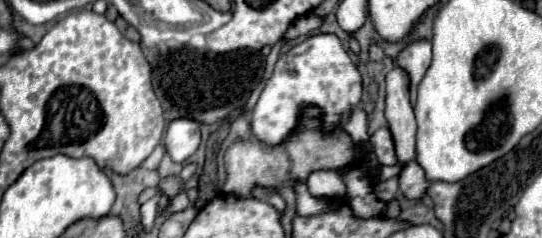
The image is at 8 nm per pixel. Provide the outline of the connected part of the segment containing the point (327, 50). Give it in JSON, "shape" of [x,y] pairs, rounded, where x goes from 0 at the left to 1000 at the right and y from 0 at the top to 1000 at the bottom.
{"shape":[[[581,143],[518,227],[504,319],[493,336],[474,462],[467,454],[463,555],[493,613],[507,613],[526,588],[552,504],[555,437],[581,437],[600,462],[600,538],[629,529],[633,479],[655,454],[666,420],[666,311],[651,269],[644,218],[633,202],[618,143]]]}

